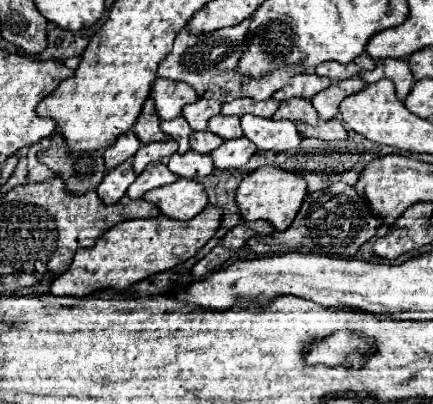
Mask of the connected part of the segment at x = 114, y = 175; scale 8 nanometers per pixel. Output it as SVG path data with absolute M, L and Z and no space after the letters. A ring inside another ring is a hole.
M124 162L116 168L112 168L104 180L98 186L98 196L104 204L116 204L128 190L128 186L134 182L136 172L132 170L130 162Z

